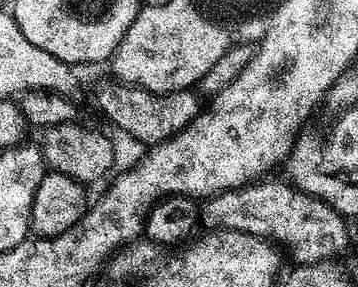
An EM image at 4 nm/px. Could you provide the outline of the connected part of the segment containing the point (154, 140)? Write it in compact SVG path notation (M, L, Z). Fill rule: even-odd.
M110 82L104 83L98 90L98 106L103 116L128 137L143 142L143 147L159 146L161 142L167 142L186 126L190 126L200 113L199 95L193 89L157 94L142 90L139 86Z

